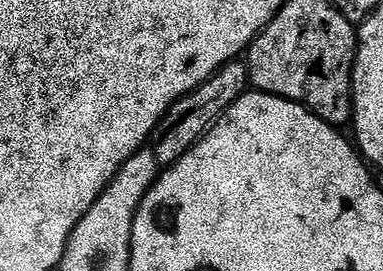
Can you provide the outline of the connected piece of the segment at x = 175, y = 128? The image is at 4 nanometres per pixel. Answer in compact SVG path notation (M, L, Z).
M241 59L231 60L216 74L212 74L212 78L205 80L200 87L192 89L187 96L176 101L154 129L152 151L156 162L160 166L169 166L184 158L184 154L190 152L190 149L205 136L207 130L224 115L228 106L232 106L242 97L247 88L247 65Z

